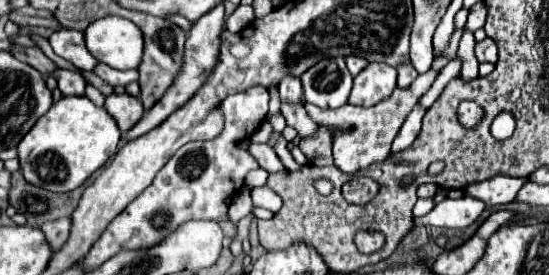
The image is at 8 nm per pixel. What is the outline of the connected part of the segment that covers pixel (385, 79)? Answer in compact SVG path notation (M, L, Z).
M368 64L354 78L348 102L356 106L374 106L382 102L382 98L388 98L394 88L396 88L396 70L392 66Z

